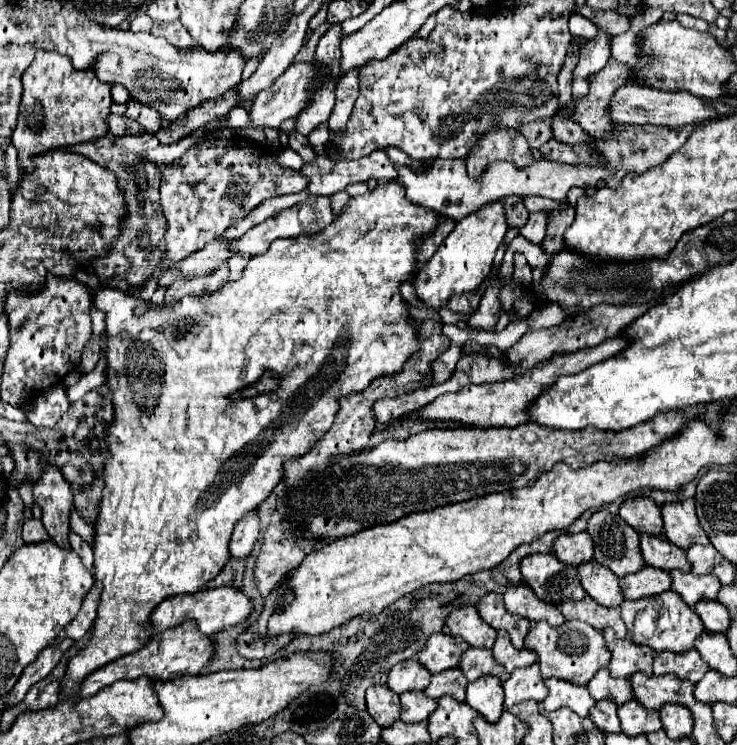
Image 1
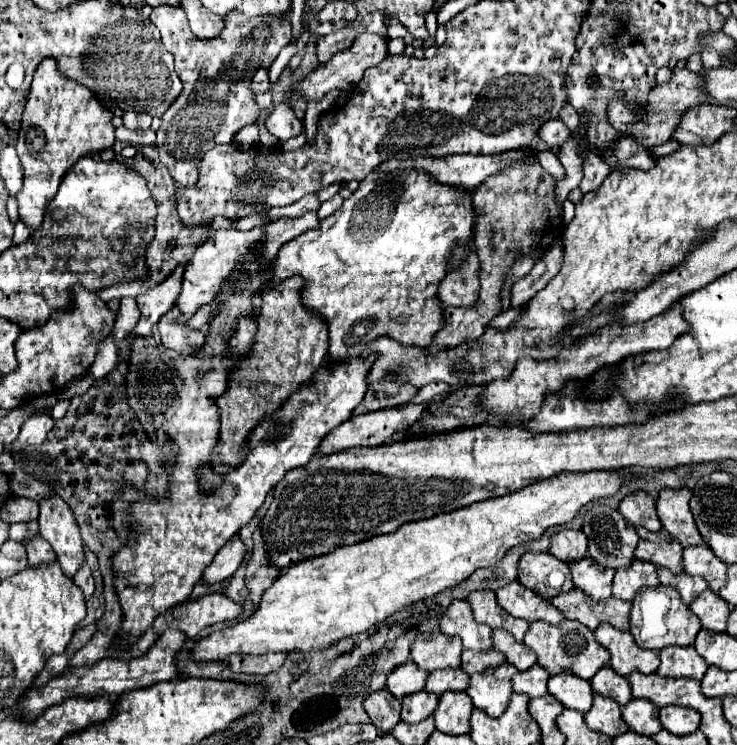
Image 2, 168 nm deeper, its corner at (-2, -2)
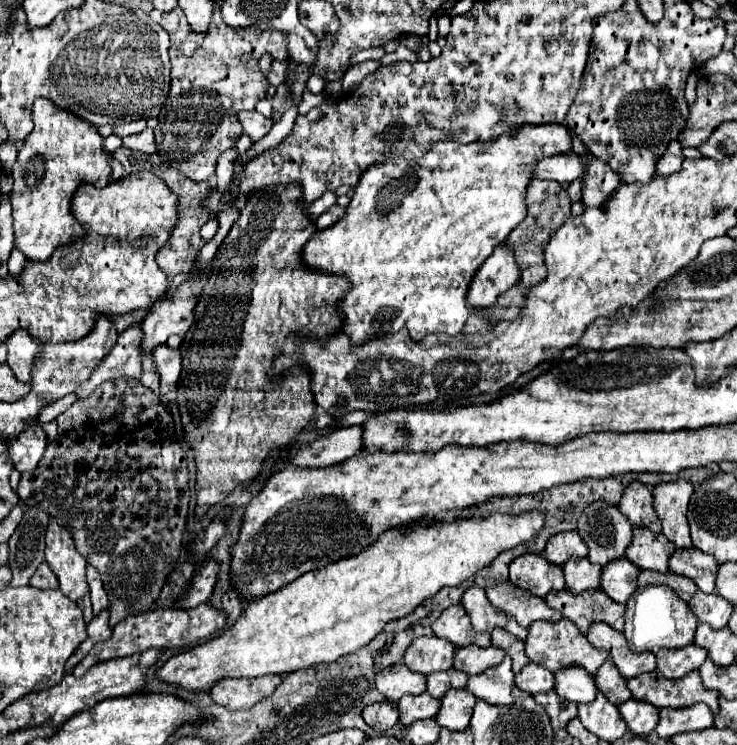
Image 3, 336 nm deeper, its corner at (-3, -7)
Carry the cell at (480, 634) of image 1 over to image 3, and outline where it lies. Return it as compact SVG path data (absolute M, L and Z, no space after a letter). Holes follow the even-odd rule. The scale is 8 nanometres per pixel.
M451 605L447 607L439 619L433 623L433 633L441 639L447 639L455 647L467 647L471 643L479 647L489 647L491 645L491 635L489 633L477 633L471 627L471 621L461 605Z

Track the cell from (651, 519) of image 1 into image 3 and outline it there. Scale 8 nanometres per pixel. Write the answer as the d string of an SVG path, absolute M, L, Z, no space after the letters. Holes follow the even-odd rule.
M631 481L625 487L623 497L617 507L631 521L631 525L645 527L653 533L661 533L661 525L659 525L657 513L653 509L653 495L647 489L647 485L643 485L639 481Z

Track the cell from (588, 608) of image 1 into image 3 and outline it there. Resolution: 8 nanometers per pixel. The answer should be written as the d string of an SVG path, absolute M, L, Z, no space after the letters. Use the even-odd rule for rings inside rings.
M569 589L551 591L545 597L547 605L559 609L565 619L573 621L581 633L587 633L589 625L595 621L603 621L617 631L623 631L623 613L625 605L607 597L601 589L589 589L579 595Z

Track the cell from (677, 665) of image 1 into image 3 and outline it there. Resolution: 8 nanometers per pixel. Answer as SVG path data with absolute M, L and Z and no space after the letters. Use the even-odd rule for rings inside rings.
M695 643L681 649L661 649L657 653L657 669L667 679L679 679L689 671L699 669L699 665L707 659L707 651L697 647Z

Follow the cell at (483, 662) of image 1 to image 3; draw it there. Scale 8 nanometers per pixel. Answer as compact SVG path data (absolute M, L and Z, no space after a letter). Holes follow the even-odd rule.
M469 645L469 647L461 647L455 651L455 669L467 673L467 675L477 675L483 673L483 669L495 667L499 665L499 661L503 661L505 653L499 647L477 647L477 645Z

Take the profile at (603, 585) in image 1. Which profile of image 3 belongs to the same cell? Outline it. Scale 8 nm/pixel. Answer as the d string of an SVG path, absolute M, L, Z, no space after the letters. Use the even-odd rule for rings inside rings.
M569 559L563 565L563 575L567 589L573 593L597 589L601 577L601 565L593 565L589 563L589 559Z

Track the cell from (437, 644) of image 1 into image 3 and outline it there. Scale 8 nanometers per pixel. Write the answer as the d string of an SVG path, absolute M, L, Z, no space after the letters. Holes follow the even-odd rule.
M419 637L415 639L403 657L403 663L415 673L431 673L431 671L445 671L453 667L455 647L439 637Z

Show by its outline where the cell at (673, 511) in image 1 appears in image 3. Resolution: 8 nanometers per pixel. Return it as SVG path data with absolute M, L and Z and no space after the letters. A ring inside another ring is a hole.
M685 479L659 483L653 487L653 505L663 525L663 535L677 547L691 547L687 505L693 495L693 483Z

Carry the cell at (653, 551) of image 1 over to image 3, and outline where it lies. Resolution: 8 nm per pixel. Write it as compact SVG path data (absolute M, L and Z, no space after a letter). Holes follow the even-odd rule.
M633 527L633 539L625 551L625 559L629 559L639 569L651 569L659 573L667 573L667 561L675 545L663 537L663 533L651 533L643 527Z

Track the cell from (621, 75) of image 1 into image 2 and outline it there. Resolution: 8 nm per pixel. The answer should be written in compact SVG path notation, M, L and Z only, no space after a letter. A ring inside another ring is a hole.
M672 68L672 78L666 84L656 84L648 98L646 104L642 104L642 108L636 108L634 104L626 102L626 96L622 92L618 92L616 96L610 98L606 114L608 114L608 122L622 134L634 138L638 144L646 146L646 148L654 148L658 144L664 144L666 140L672 138L672 132L678 124L678 118L682 116L682 112L686 112L692 106L698 106L702 102L708 102L706 96L700 92L702 88L702 78L696 72L690 70L678 70Z

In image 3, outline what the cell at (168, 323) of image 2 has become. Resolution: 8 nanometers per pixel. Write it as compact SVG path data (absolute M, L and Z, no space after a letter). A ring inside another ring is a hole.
M159 345L153 351L153 361L155 361L155 369L159 373L159 381L161 381L161 391L173 391L177 387L177 379L181 373L181 355L173 349L169 349L167 345Z

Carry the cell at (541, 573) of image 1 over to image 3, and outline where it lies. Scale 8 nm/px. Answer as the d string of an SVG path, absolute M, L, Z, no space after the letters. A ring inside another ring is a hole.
M521 555L509 565L509 579L517 587L545 597L549 591L565 589L563 571L559 565L551 565L541 555Z

